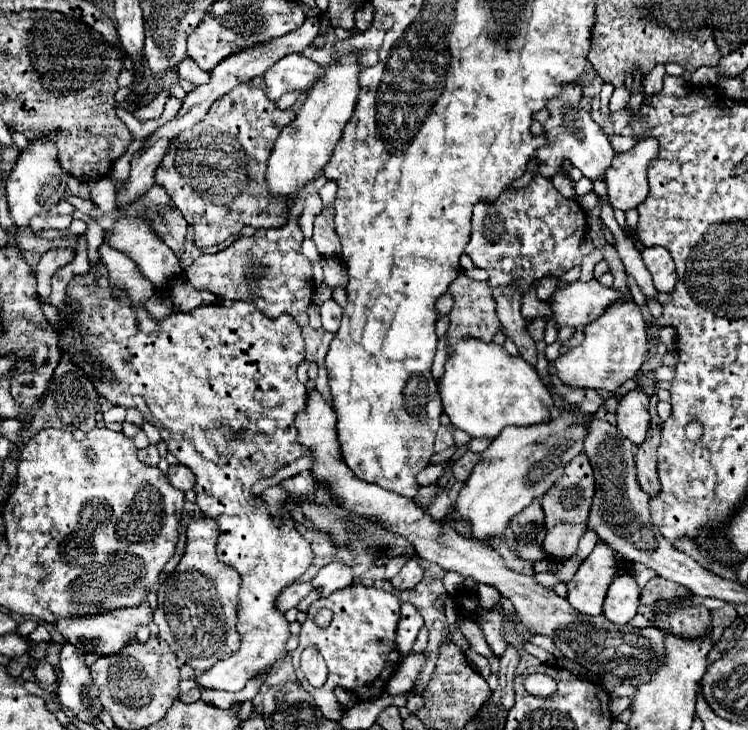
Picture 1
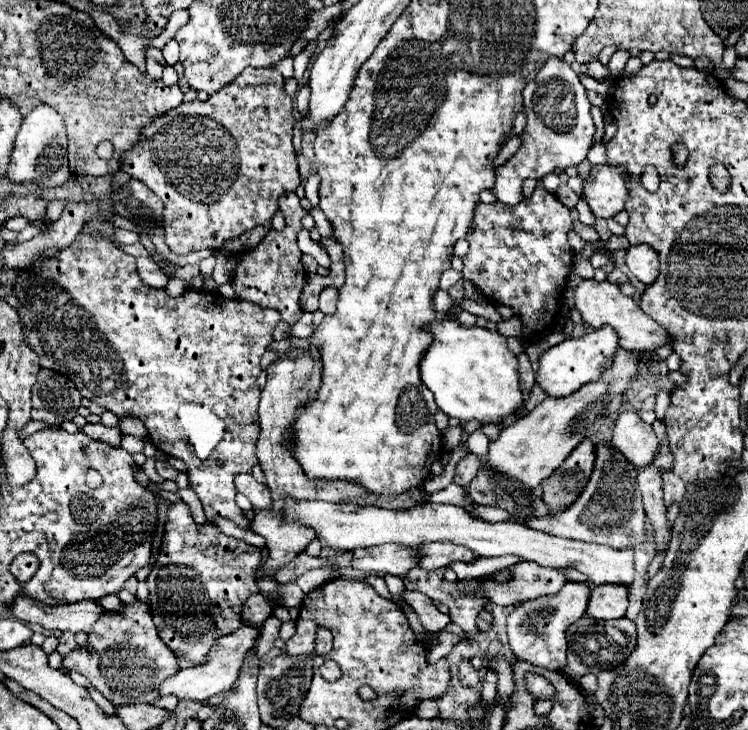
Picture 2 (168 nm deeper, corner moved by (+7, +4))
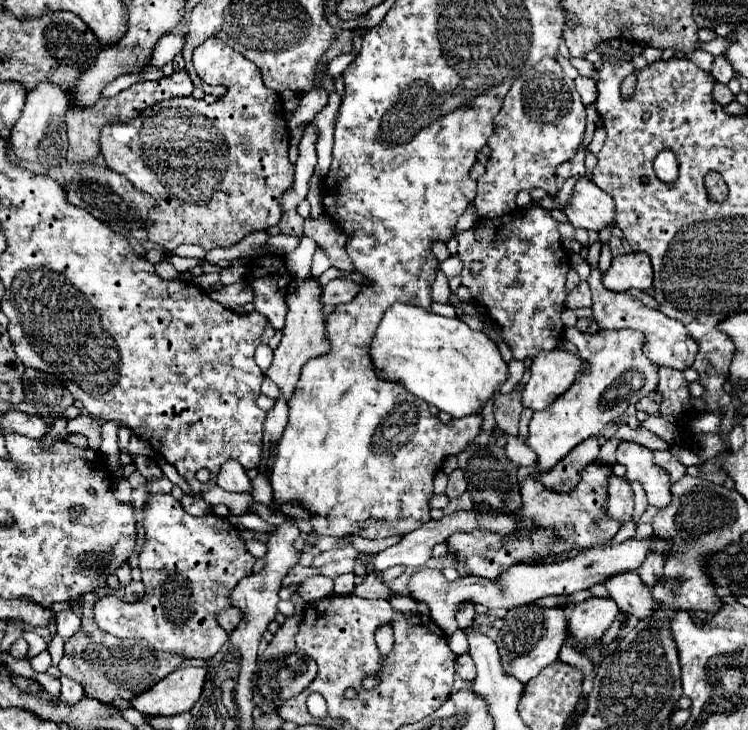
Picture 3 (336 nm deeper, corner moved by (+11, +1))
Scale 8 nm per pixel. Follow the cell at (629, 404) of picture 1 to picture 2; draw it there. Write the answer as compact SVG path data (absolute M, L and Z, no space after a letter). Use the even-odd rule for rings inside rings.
M622 412L614 426L612 442L636 468L646 466L658 452L658 438L650 424L646 424L638 412Z

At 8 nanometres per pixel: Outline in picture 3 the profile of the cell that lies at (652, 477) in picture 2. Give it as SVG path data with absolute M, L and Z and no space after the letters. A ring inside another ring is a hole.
M650 553L648 559L642 563L638 575L640 575L642 583L652 589L664 575L664 559L660 555L656 555L656 553Z

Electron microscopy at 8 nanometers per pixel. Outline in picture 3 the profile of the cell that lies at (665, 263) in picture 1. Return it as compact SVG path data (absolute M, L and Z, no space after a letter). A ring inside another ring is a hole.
M628 253L612 259L610 269L602 275L606 289L622 293L630 289L646 291L652 287L652 265L646 253Z

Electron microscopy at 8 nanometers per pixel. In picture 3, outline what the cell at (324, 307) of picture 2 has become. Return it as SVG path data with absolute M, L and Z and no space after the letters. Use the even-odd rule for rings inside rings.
M334 279L334 281L330 281L328 285L324 285L322 303L324 303L324 305L350 303L358 293L360 293L360 285L358 285L358 283L346 281L346 279Z

